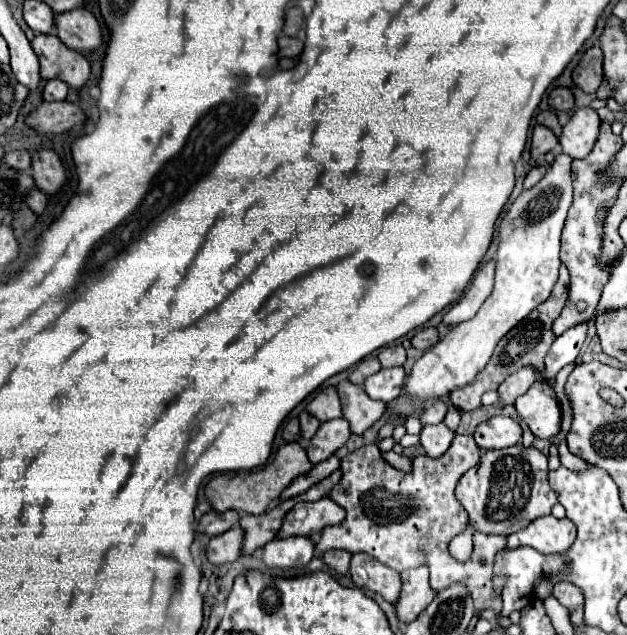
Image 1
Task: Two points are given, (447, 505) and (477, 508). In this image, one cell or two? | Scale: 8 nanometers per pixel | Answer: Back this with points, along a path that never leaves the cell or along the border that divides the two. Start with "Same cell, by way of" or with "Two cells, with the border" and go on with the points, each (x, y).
Two cells, with the border (471, 468), (459, 479), (455, 489), (456, 498), (468, 513), (469, 526), (464, 533), (457, 535), (449, 545)

